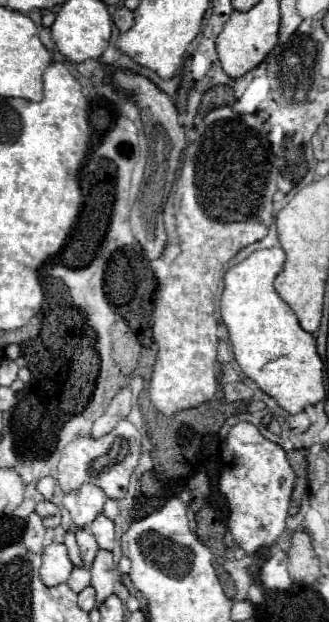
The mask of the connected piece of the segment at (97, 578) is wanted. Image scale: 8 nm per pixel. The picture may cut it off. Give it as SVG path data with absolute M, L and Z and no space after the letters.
M98 549L96 559L92 563L92 569L90 569L90 575L92 575L92 587L96 589L96 599L98 599L98 603L102 603L112 593L112 585L114 585L112 551Z

